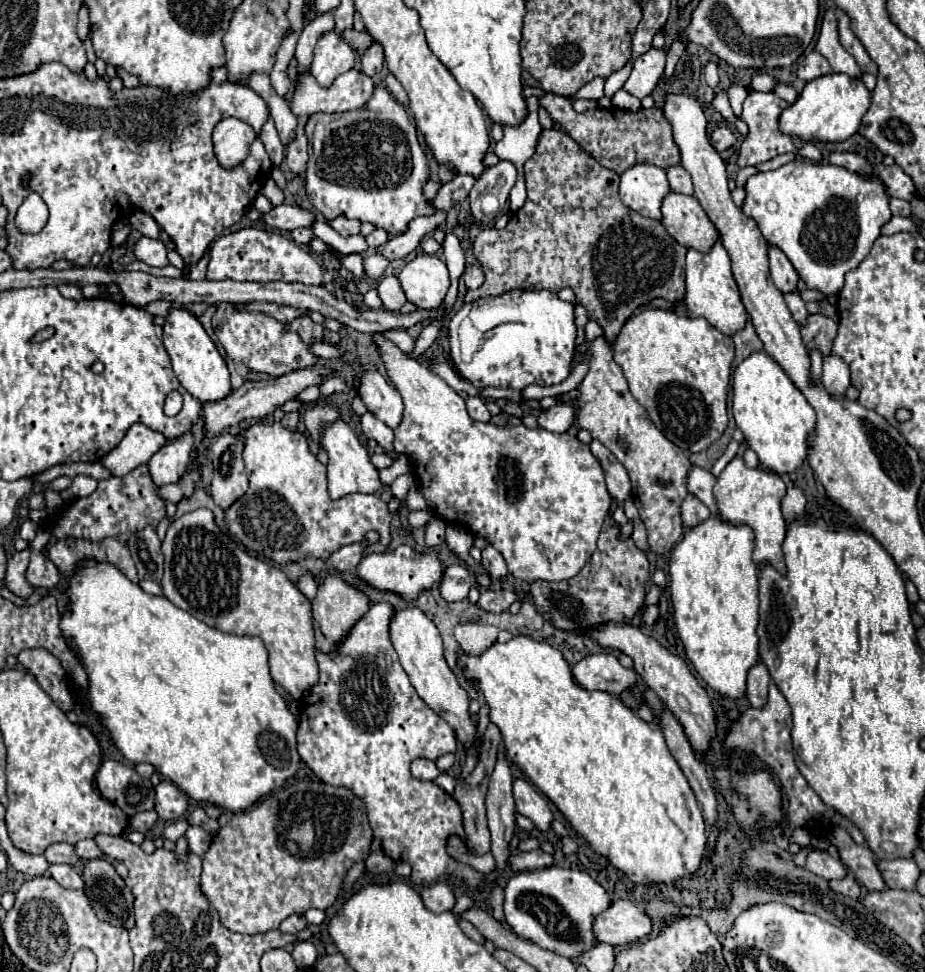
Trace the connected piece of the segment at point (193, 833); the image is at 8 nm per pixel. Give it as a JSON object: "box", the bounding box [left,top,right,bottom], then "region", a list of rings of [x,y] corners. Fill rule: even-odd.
{"box":[186,826,212,856],"region":[[[190,826],[186,830],[186,838],[188,838],[188,848],[198,854],[198,856],[204,856],[208,852],[208,846],[212,842],[212,834],[208,834],[204,828],[200,826]]]}

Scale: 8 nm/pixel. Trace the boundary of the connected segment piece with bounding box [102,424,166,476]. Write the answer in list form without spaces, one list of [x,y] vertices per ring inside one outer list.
[[[134,424],[122,442],[102,458],[102,464],[114,474],[124,476],[132,472],[134,468],[146,464],[156,450],[160,450],[166,444],[166,438],[154,430],[150,430],[144,424]]]

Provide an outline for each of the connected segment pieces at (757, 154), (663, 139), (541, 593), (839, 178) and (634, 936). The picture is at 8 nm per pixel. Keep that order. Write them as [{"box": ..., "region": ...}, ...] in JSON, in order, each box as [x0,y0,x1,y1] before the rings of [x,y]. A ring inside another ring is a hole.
[{"box":[738,92,794,168],"region":[[[750,92],[748,98],[744,100],[744,106],[742,106],[742,120],[748,124],[748,136],[744,138],[742,146],[740,146],[740,158],[738,158],[738,166],[744,168],[744,166],[754,166],[758,162],[766,162],[774,156],[780,156],[780,154],[786,154],[786,152],[794,152],[794,138],[784,134],[778,126],[778,120],[780,120],[780,114],[782,110],[786,110],[790,104],[784,102],[782,98],[778,98],[776,94],[768,92]]]},{"box":[538,94,680,174],"region":[[[544,94],[538,98],[540,106],[550,114],[550,118],[562,126],[562,130],[580,144],[580,148],[590,154],[604,168],[622,174],[626,168],[634,164],[654,164],[660,168],[680,164],[680,150],[672,138],[672,126],[664,118],[662,110],[640,110],[638,114],[630,114],[624,110],[586,110],[582,114],[572,110],[572,102],[568,98],[556,94]]]},{"box":[530,516,650,632],"region":[[[608,516],[600,532],[598,546],[580,574],[562,582],[532,582],[530,594],[536,610],[540,610],[540,614],[554,626],[568,632],[588,630],[604,622],[624,624],[634,618],[646,596],[646,582],[650,578],[648,558],[642,550],[636,548],[632,538],[622,542],[618,536],[620,530],[614,528],[614,520],[612,516]]]},{"box":[742,158,892,296],"region":[[[796,158],[778,170],[750,176],[744,190],[746,198],[742,212],[758,224],[766,244],[780,248],[796,268],[798,276],[806,282],[806,286],[810,290],[822,292],[824,296],[834,296],[842,290],[846,272],[858,268],[858,264],[868,256],[872,244],[880,236],[880,228],[892,218],[890,196],[878,176],[862,176],[848,172],[842,166],[818,164],[804,158]]]},{"box":[592,900,652,946],"region":[[[614,900],[608,910],[600,912],[592,922],[596,942],[622,946],[646,936],[652,928],[650,918],[630,900]]]}]

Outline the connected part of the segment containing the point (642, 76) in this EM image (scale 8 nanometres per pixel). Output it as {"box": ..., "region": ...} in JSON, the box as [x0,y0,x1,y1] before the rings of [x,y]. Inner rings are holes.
{"box":[624,48,666,100],"region":[[[650,48],[646,54],[638,56],[624,84],[624,90],[640,100],[650,95],[664,72],[664,60],[666,54],[658,48]]]}

